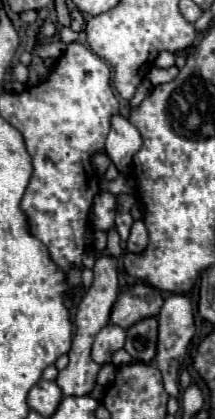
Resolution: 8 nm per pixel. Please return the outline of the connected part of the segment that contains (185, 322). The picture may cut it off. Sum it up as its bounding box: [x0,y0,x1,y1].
[155,295,195,397]

